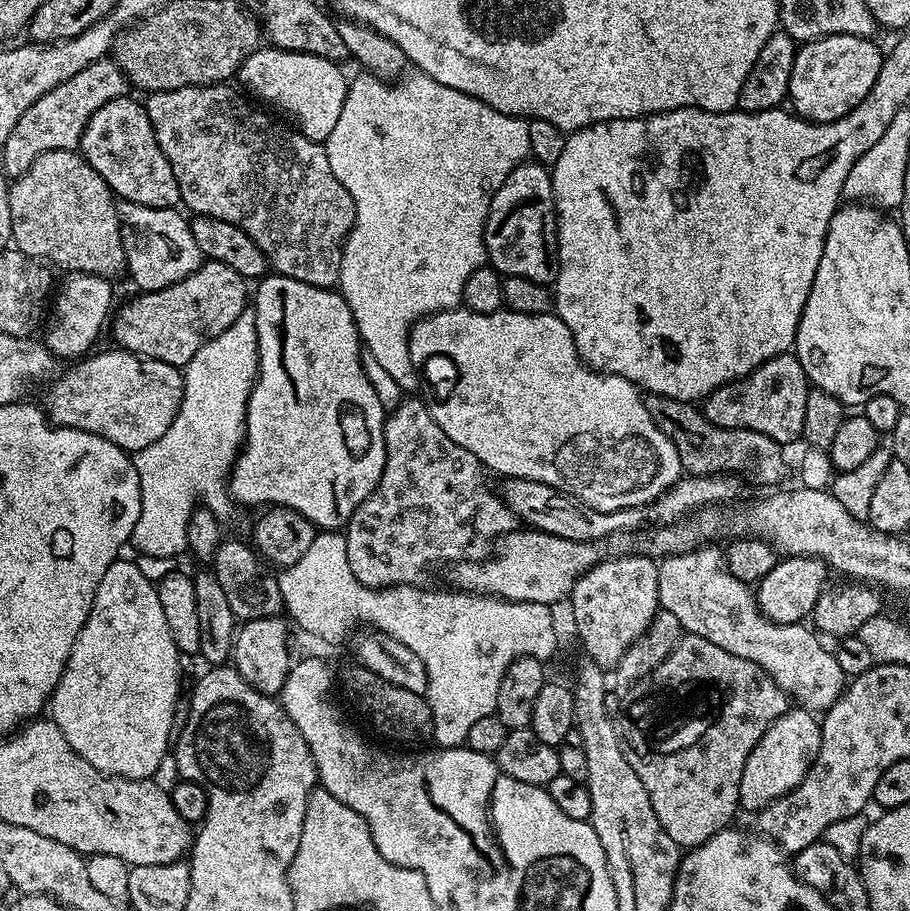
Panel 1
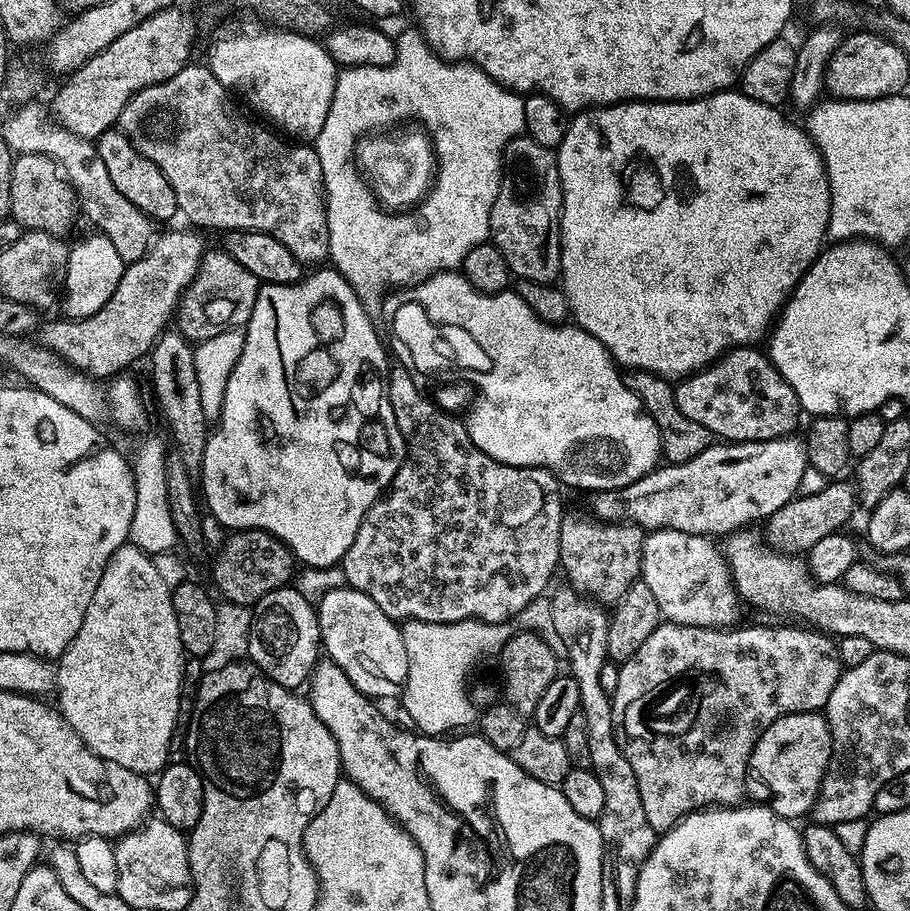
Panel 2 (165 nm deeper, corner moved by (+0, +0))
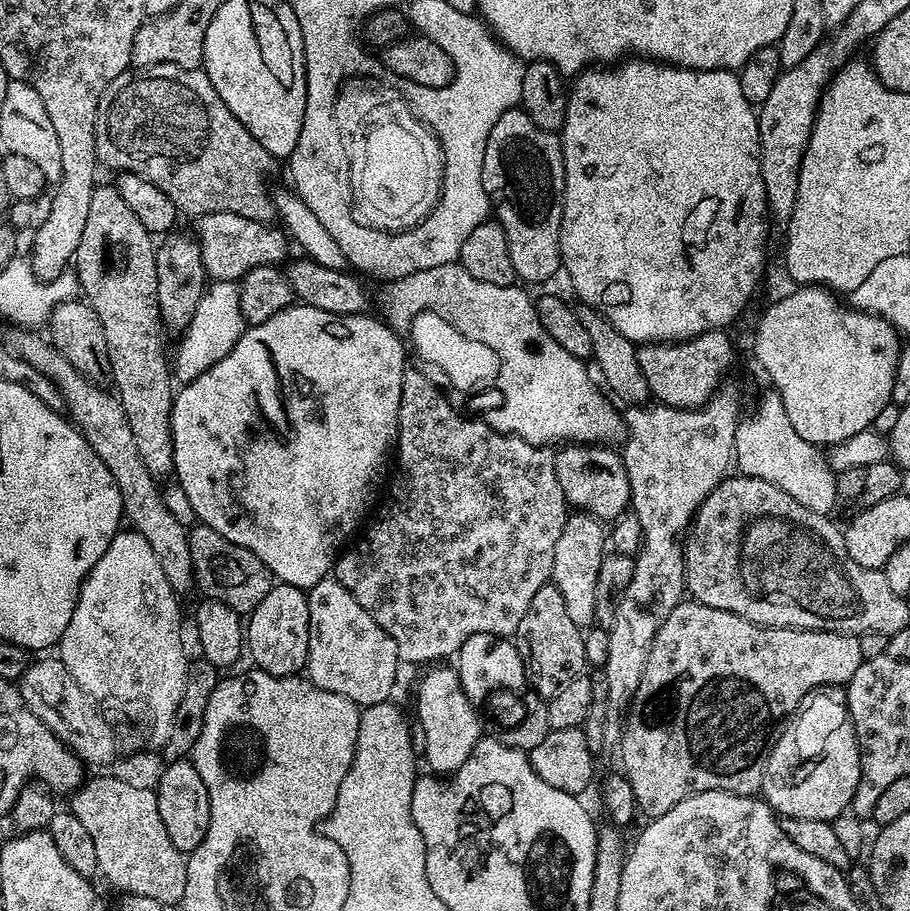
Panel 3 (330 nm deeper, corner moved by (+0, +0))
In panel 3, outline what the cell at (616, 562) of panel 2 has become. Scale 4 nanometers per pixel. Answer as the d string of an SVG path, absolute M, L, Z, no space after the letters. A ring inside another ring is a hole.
M568 442L561 448L564 449L555 453L556 473L565 504L577 512L588 512L601 522L615 521L629 511L632 502L630 478L619 451L610 446L583 442Z

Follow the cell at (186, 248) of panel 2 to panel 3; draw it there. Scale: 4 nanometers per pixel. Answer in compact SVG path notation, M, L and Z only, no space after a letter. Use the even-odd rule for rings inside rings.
M211 212L199 217L198 224L200 224L198 245L204 270L213 281L239 281L240 277L252 268L263 264L279 265L281 263L279 260L284 256L285 233L275 232L274 229L268 228L272 226L267 223L242 218L229 212Z

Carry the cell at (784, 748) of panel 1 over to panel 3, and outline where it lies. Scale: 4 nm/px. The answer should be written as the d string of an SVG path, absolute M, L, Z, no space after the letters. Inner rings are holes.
M828 694L813 695L811 699L809 699L807 703L805 703L803 707L801 707L799 711L797 711L795 715L793 715L791 719L787 721L787 724L789 723L788 729L786 729L785 732L777 738L777 740L775 737L774 743L771 745L770 751L767 753L766 759L762 764L763 799L773 812L790 820L793 820L794 818L814 818L815 820L827 820L831 822L835 816L845 815L845 813L849 811L848 803L850 803L851 800L853 803L853 801L855 801L858 796L858 789L860 786L860 753L862 749L860 745L856 743L856 731L852 725L852 719L850 718L847 707L845 707L841 701L839 704L839 702L836 701L834 697L824 695Z

